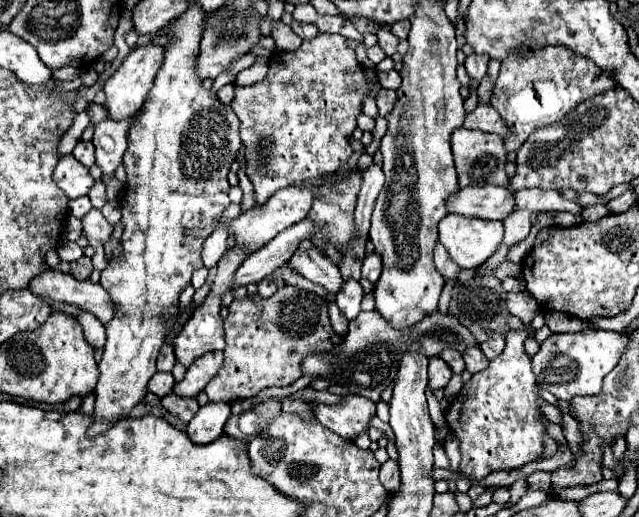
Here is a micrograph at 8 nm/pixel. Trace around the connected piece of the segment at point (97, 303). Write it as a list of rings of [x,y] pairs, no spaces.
[[[47,270],[41,276],[33,278],[29,290],[39,298],[51,298],[75,304],[91,314],[95,314],[103,324],[113,318],[113,302],[101,284],[91,280],[77,280],[71,274],[57,270]]]

